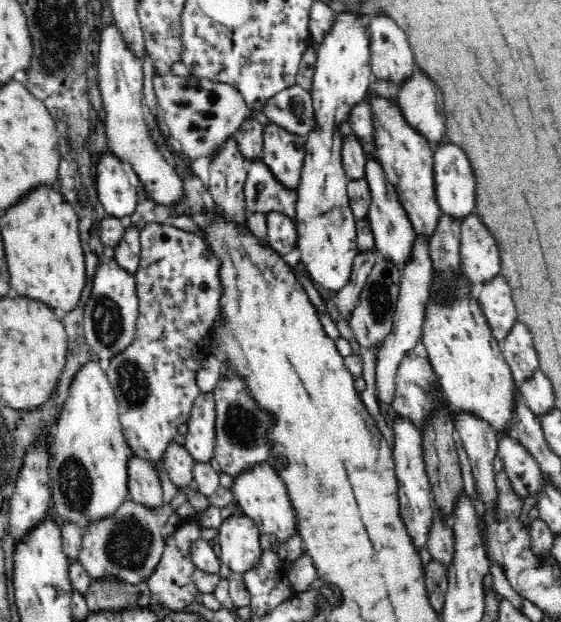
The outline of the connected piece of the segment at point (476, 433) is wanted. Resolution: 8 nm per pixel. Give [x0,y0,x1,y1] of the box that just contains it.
[454,412,500,511]

